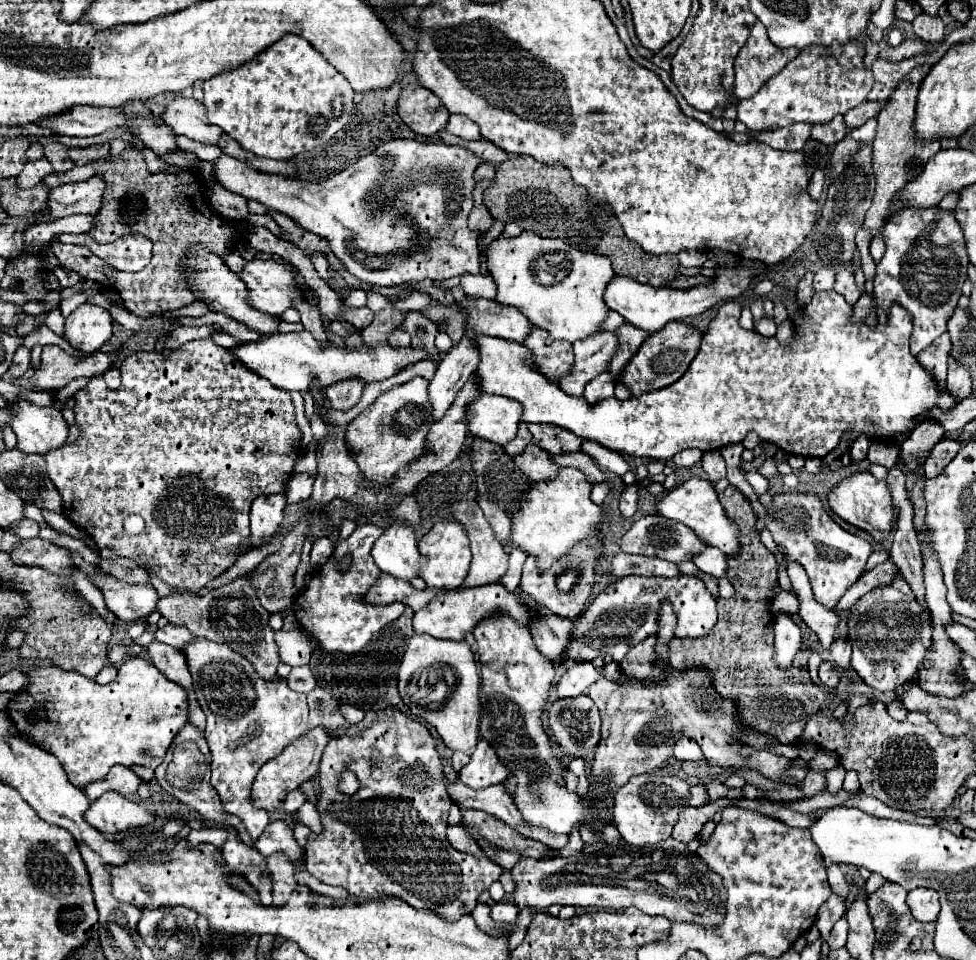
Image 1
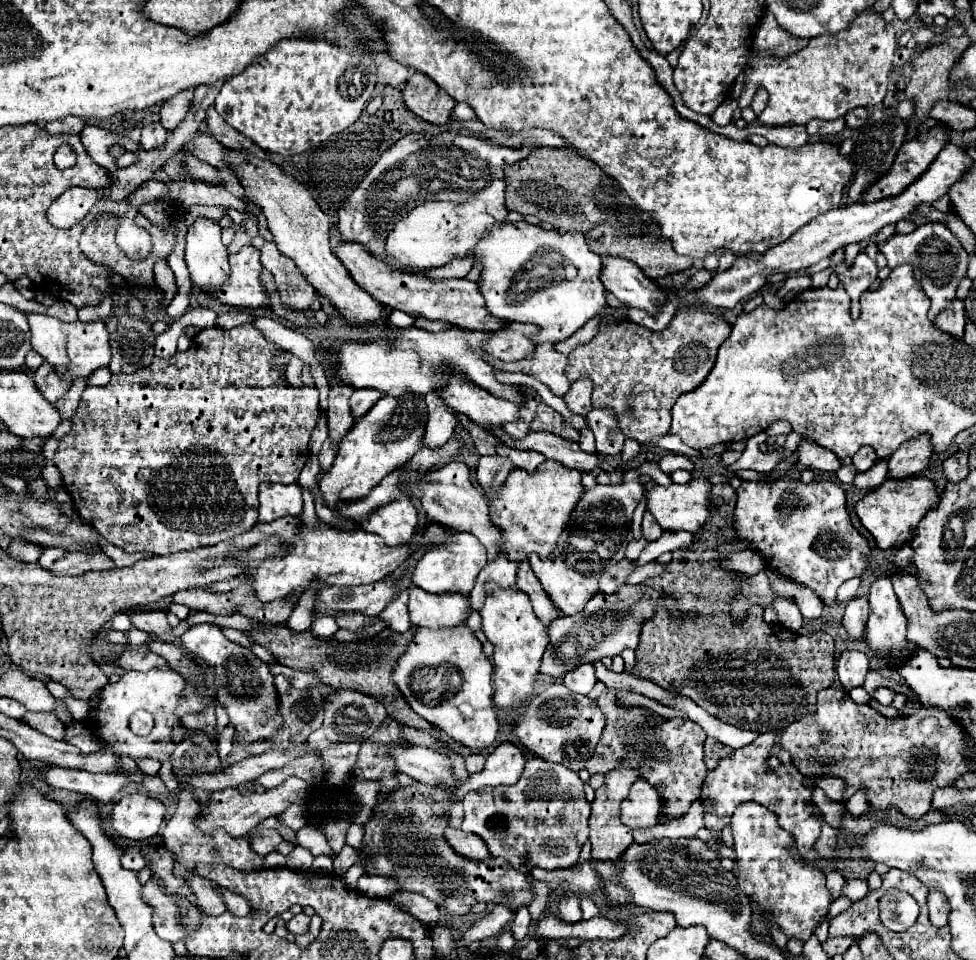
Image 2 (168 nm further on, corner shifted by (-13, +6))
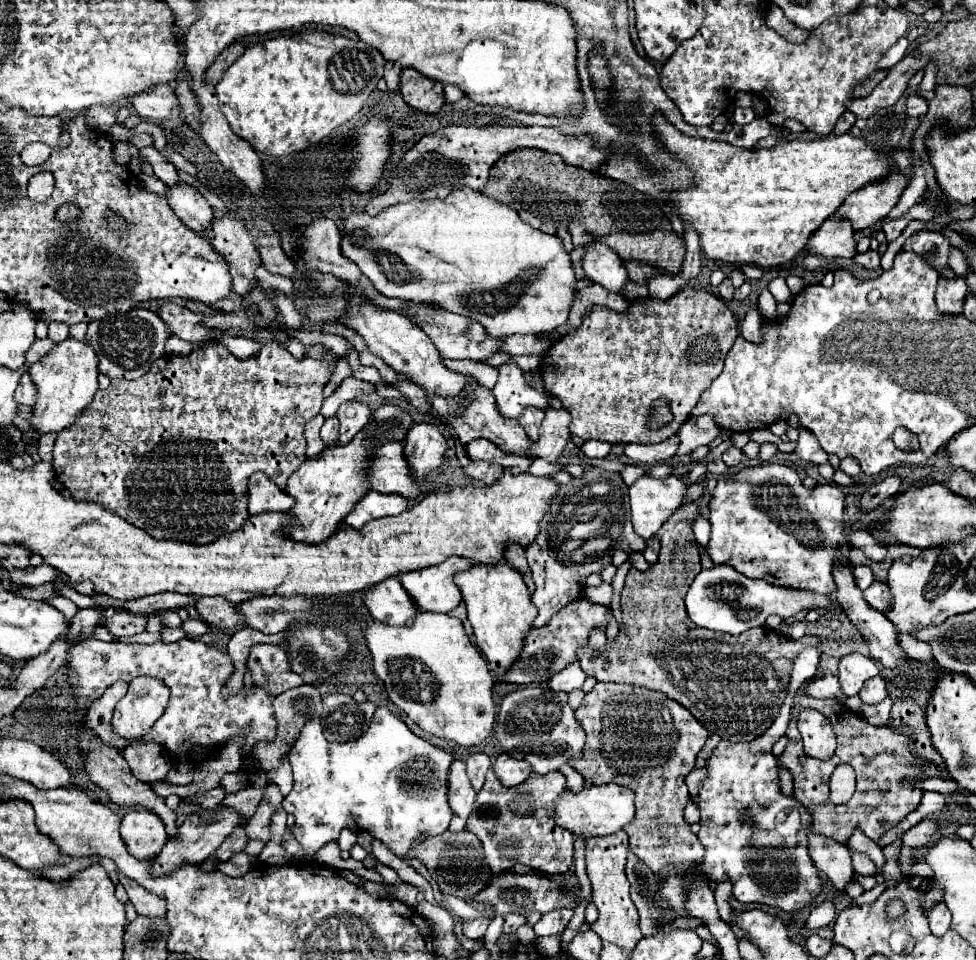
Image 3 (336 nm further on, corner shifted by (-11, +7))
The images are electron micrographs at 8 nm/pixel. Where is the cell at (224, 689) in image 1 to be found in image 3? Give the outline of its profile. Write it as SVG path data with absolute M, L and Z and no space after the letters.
M162 628L160 634L162 634L162 640L164 640L164 642L176 642L176 640L188 636L188 634L184 632L184 628Z

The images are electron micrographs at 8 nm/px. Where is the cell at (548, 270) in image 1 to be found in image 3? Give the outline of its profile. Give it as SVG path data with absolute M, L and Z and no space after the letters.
M468 186L456 188L446 200L412 200L406 204L396 204L390 206L386 210L382 210L378 216L368 216L364 212L360 214L352 214L346 222L344 222L344 230L342 230L342 252L346 258L350 258L352 262L358 264L358 268L370 278L370 282L384 294L390 298L402 298L402 300L412 300L412 302L424 302L424 304L436 304L442 306L448 312L454 314L462 314L470 320L476 320L480 324L484 324L484 328L490 332L490 336L494 338L504 338L504 336L512 336L512 334L548 334L558 326L566 326L570 320L570 310L576 298L576 274L574 274L574 266L570 260L570 254L564 250L562 240L554 234L546 234L542 230L534 230L530 224L522 222L518 218L518 212L514 212L512 208L506 208L504 204L498 204L496 200L484 196L482 192L476 192Z

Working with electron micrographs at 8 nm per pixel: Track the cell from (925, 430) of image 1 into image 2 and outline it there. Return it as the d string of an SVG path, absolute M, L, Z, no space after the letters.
M916 435L890 457L888 477L914 477L922 473L932 459L932 445L926 435Z

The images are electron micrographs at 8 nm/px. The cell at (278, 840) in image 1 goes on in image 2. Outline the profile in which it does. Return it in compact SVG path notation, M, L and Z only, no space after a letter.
M256 829L250 837L248 837L252 849L256 849L258 855L268 855L274 851L274 847L278 843L282 843L282 837L278 835L276 829Z

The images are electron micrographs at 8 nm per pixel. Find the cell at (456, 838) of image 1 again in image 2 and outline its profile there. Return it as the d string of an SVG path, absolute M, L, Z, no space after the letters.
M446 827L444 831L446 831L444 839L456 853L460 853L462 857L468 857L470 861L488 861L490 853L480 837L472 833L464 833L462 829L452 829L452 827Z

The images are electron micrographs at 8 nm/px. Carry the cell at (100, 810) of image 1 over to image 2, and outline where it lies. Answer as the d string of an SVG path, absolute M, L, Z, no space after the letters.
M132 793L122 797L112 811L112 827L124 839L150 841L164 823L164 805L148 795Z

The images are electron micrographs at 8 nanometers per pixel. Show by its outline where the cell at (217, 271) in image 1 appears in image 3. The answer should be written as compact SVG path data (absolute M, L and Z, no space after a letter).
M186 182L172 186L168 192L168 204L192 232L208 240L208 232L212 230L214 222L214 210L194 186Z

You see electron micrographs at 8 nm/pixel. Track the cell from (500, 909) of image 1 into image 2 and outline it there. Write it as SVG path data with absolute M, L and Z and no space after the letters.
M496 905L492 913L488 913L486 917L482 917L480 921L476 921L462 937L464 943L470 943L470 941L482 941L482 939L488 939L488 937L494 937L498 933L504 931L504 927L508 925L508 921L512 919L512 911L504 905Z

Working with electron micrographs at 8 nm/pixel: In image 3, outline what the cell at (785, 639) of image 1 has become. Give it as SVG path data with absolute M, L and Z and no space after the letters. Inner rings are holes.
M718 564L710 570L702 570L694 582L690 584L688 596L688 616L694 624L700 628L710 628L726 634L740 634L754 626L764 626L764 620L770 614L780 616L782 620L794 618L802 610L828 610L830 608L830 596L810 592L810 590L796 590L796 588L782 588L774 584L766 584L766 580L752 580L740 572L736 572L732 566ZM724 586L732 588L732 594L724 596ZM740 612L748 614L748 620L740 618Z

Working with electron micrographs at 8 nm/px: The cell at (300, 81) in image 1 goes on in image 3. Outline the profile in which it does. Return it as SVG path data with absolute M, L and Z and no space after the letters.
M302 30L294 36L278 36L246 48L246 52L226 70L224 78L216 84L220 108L230 128L246 138L256 152L284 156L300 152L330 136L338 126L348 124L362 112L370 94L382 78L386 60L382 54L364 44L344 36L332 36L320 30Z

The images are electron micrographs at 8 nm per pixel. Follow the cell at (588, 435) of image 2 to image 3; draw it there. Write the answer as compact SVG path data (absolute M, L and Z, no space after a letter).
M548 406L540 428L540 438L534 442L530 450L530 458L540 456L548 462L556 462L570 442L570 422L572 422L572 414L568 408Z

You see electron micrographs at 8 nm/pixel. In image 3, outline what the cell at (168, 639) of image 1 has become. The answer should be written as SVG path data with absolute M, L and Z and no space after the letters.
M118 610L112 618L104 622L104 626L110 630L112 636L120 638L120 636L134 636L138 632L144 632L146 622L148 622L148 616L132 614L128 610Z

